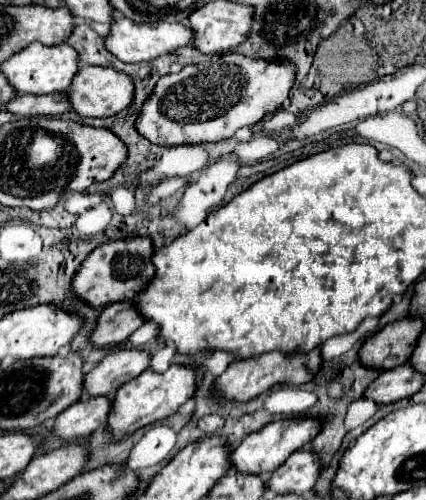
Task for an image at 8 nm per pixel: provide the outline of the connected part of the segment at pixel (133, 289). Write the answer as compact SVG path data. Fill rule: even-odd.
M124 238L98 246L82 262L80 270L72 278L72 294L94 308L104 308L110 302L134 300L134 296L148 284L154 276L152 266L152 240L150 238Z

